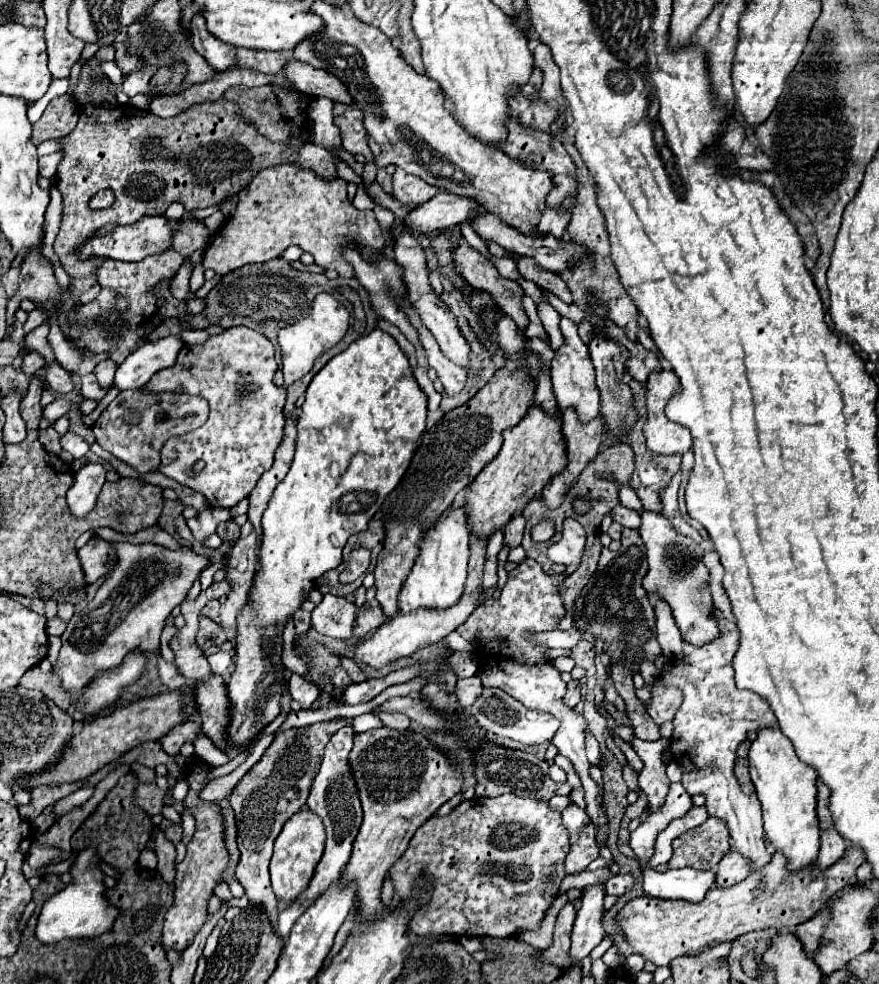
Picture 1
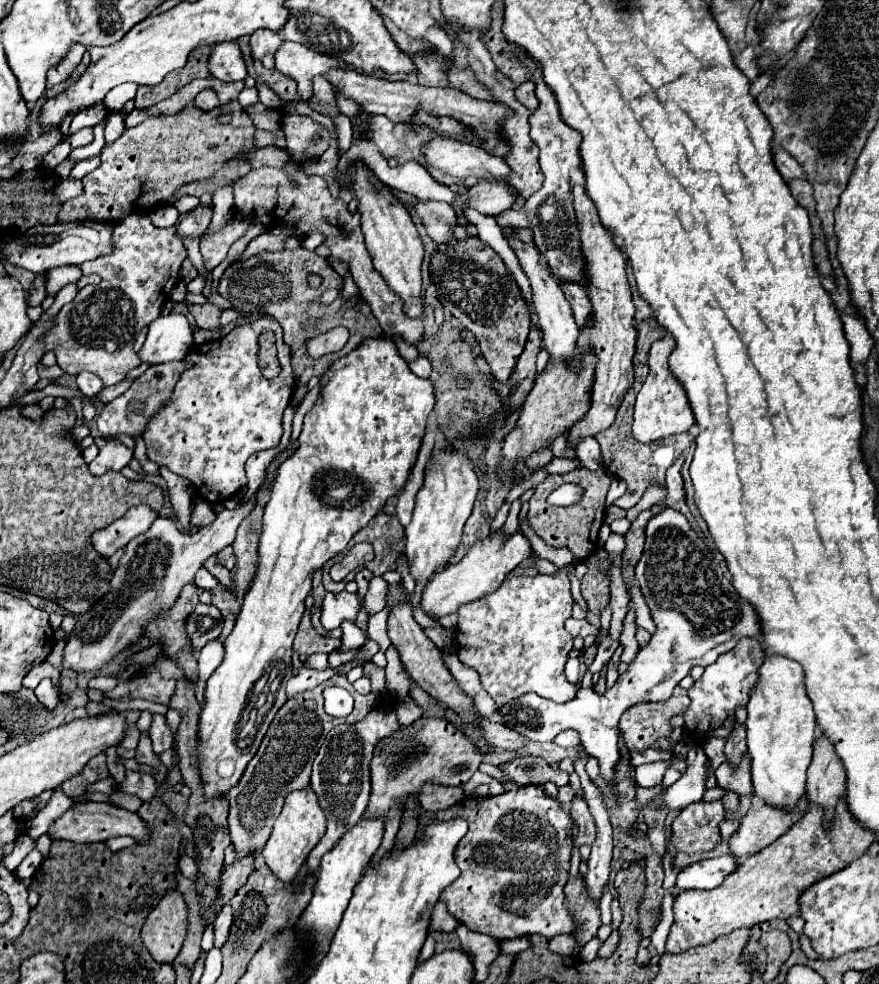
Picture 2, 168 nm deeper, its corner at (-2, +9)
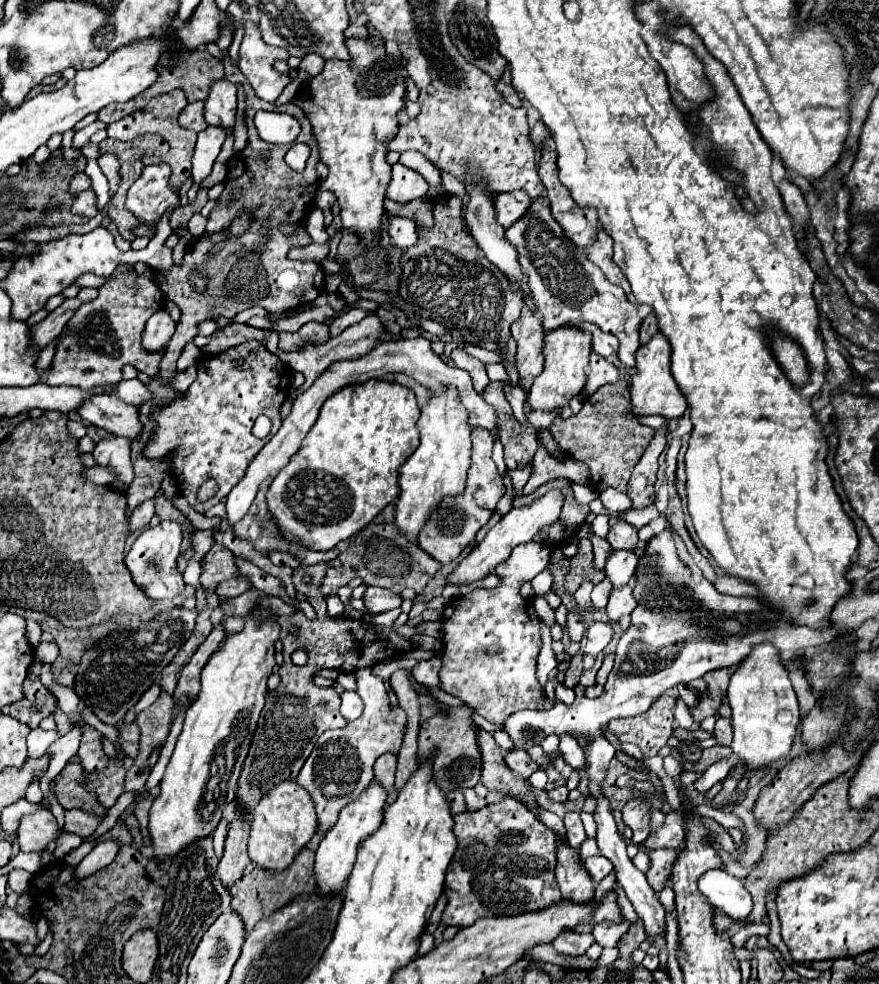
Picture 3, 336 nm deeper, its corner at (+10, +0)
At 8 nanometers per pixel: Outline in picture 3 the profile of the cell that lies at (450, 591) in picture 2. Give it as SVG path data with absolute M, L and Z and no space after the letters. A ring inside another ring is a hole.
M551 489L547 491L543 497L535 499L531 505L525 505L525 507L517 507L517 509L511 509L507 515L501 517L501 521L487 533L485 541L481 541L457 567L455 571L447 577L447 583L471 583L471 581L477 581L477 579L483 579L487 575L493 573L495 565L503 563L509 555L511 555L511 549L523 541L531 541L535 537L535 533L543 527L543 525L551 525L553 521L559 519L559 513L561 513L561 507L563 507L563 493L559 489Z

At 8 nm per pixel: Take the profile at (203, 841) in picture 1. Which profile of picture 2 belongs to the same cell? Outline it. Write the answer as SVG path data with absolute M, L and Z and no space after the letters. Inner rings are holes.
M169 890L143 924L143 944L157 962L171 964L187 936L187 902L179 890Z

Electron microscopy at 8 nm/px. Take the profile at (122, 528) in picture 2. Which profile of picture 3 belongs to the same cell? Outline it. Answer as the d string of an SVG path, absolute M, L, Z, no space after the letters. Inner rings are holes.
M147 499L147 501L143 501L135 511L133 511L133 515L131 515L131 519L129 519L129 529L131 531L141 531L141 529L145 529L147 525L149 525L149 521L151 521L151 517L155 515L155 505L153 505L153 499Z

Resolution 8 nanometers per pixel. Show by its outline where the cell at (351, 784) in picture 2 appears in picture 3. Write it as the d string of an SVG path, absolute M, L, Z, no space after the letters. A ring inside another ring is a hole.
M371 669L355 671L355 677L357 677L357 693L365 703L363 715L347 723L343 729L325 731L317 739L309 759L305 761L305 765L297 775L299 785L303 785L313 797L321 833L329 831L331 825L335 825L343 805L359 797L359 793L371 783L373 765L377 757L401 749L403 733L407 727L407 715L397 705L397 697L389 685L389 679L373 675Z

